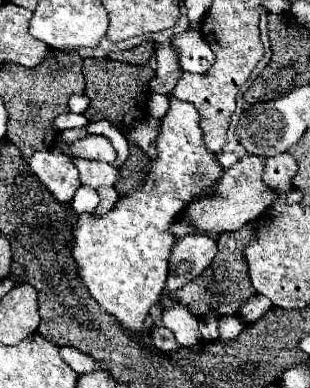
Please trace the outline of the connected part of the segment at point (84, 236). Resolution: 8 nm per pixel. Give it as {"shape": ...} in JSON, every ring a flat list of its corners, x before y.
{"shape":[[169,96,169,112,161,118,163,128,159,130,159,142,157,142,157,158,149,162,149,174,145,178,145,184,141,190,133,190,129,196,123,196,113,210,109,210,103,218,95,218,91,214,79,216,73,236,75,236,75,248,73,248,73,260,77,264,77,272,85,286,89,288,91,296,99,302,103,310,107,310,115,320,123,326,123,330,131,332,135,338,143,336,145,332,145,318,151,310,151,306,159,304,163,284,167,278,167,258,171,252,171,246,175,238,167,232,167,226,171,220,195,198,205,194,211,186,217,184,221,178,223,168,215,160,215,154,211,154,203,146,203,132,199,130,199,112,191,102,183,102]]}

